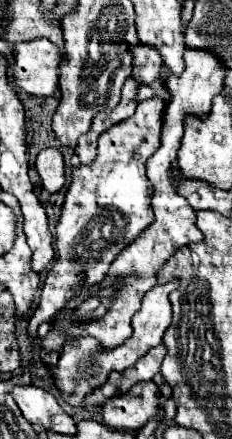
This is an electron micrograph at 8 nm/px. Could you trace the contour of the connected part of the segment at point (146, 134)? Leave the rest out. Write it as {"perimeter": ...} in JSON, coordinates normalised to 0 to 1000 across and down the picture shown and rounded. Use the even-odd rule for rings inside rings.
{"perimeter":[[[677,216],[608,230],[591,239],[591,253],[573,267],[556,267],[556,271],[539,271],[539,276],[522,276],[522,280],[504,280],[478,294],[435,303],[418,358],[401,362],[401,371],[332,376],[315,385],[306,421],[280,440],[280,462],[263,472],[263,494],[246,508],[237,554],[246,554],[254,585],[228,595],[220,617],[203,622],[194,654],[177,667],[177,690],[168,690],[159,708],[142,708],[142,722],[125,727],[125,763],[134,768],[159,763],[159,745],[185,731],[211,731],[263,699],[280,699],[280,690],[315,677],[315,663],[306,663],[315,649],[332,649],[349,636],[366,636],[366,654],[341,667],[341,672],[366,672],[375,654],[427,645],[461,626],[461,613],[470,613],[478,595],[496,590],[496,581],[513,581],[582,540],[599,540],[659,508],[659,481],[651,481],[659,426],[625,399],[625,367],[685,339],[694,267],[703,267],[720,235],[728,235],[728,226],[694,226]]]}

